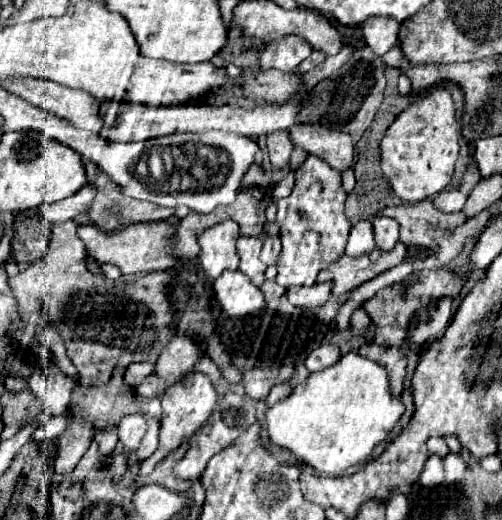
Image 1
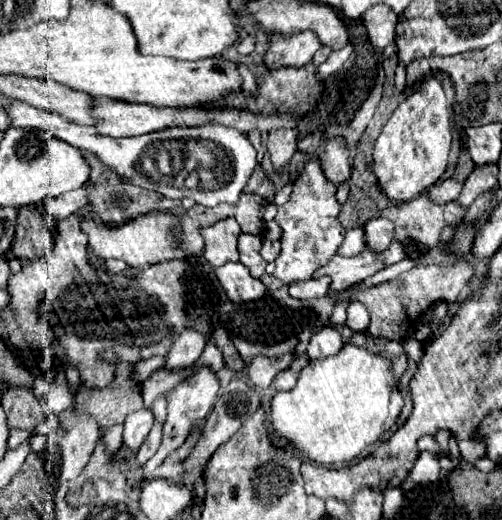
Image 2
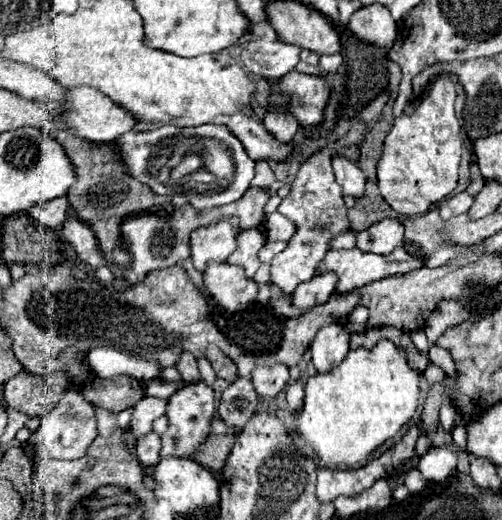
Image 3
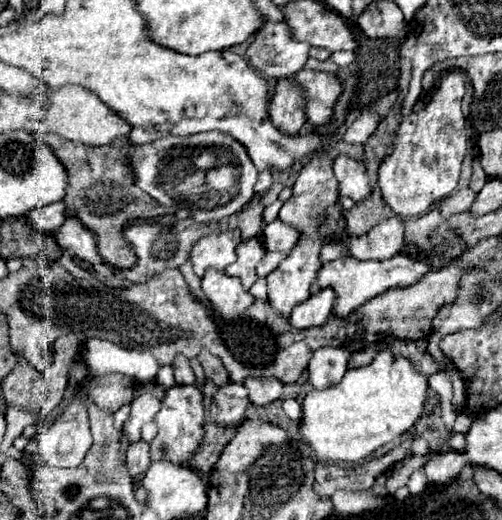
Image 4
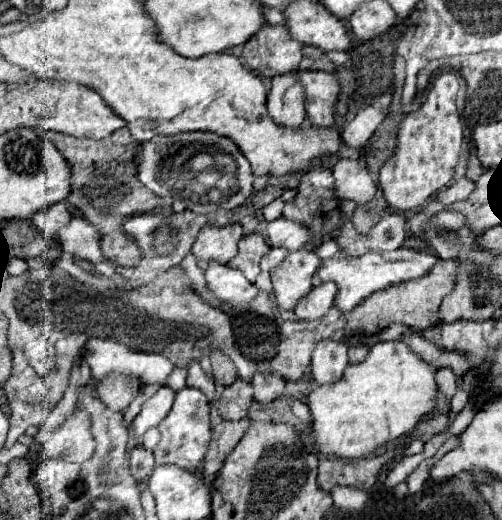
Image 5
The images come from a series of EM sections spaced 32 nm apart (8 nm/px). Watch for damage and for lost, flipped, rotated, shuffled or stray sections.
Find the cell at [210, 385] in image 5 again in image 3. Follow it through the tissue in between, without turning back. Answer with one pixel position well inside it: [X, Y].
[186, 365]

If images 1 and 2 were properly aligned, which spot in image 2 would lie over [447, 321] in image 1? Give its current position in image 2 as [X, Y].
[443, 324]

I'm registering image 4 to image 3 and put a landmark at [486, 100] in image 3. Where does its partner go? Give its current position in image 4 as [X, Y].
[494, 97]

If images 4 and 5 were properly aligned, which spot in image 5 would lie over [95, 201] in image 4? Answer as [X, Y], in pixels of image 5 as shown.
[99, 198]

